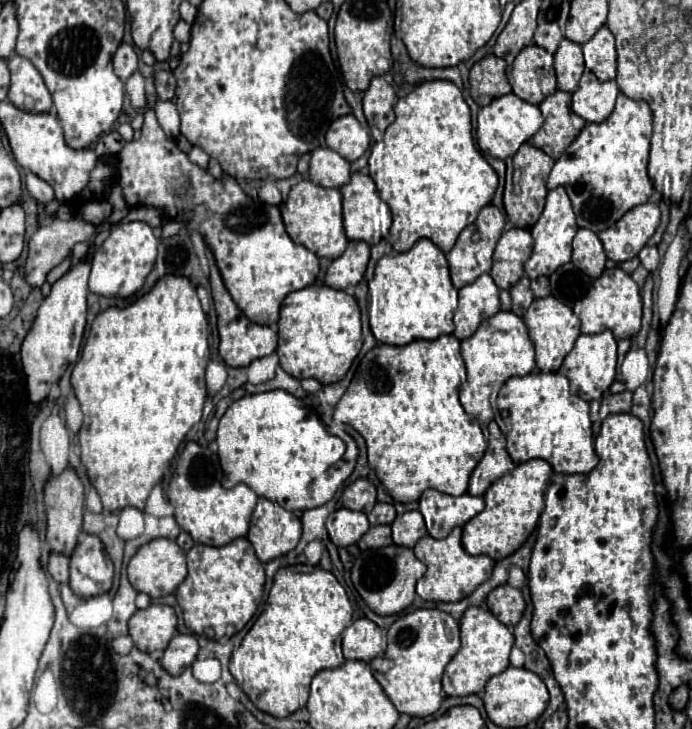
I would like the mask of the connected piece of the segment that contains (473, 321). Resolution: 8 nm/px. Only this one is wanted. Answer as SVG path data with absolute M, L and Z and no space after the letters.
M481 274L475 282L459 290L459 306L455 310L455 332L459 340L469 338L481 320L497 314L501 310L499 288L489 274Z

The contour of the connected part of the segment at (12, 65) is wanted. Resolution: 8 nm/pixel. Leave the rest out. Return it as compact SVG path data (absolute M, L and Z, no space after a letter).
M13 54L7 66L11 72L11 86L7 98L25 112L49 112L53 104L51 94L33 62L25 56Z

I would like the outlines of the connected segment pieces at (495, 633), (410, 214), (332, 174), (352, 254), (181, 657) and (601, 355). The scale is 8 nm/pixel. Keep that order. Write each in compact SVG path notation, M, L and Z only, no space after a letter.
M471 606L461 618L461 648L447 664L442 688L447 696L479 694L491 676L501 674L509 666L509 652L513 648L513 634L487 608Z
M423 82L395 104L395 114L395 122L385 130L383 146L372 146L369 156L369 175L393 212L389 241L393 250L407 252L419 238L429 238L443 252L449 252L459 232L477 218L483 206L491 204L497 188L497 174L476 147L471 134L469 106L453 82Z
M317 148L311 152L309 178L323 188L341 188L351 178L349 162L331 148Z
M349 242L347 250L335 258L325 274L325 284L335 290L345 290L361 282L369 262L369 244L367 242Z
M177 634L165 648L163 658L159 662L171 676L179 676L187 666L191 666L191 662L197 656L197 650L199 650L199 644L197 644L195 636Z
M609 330L599 334L581 334L573 346L573 350L565 356L563 366L559 368L559 374L567 376L571 382L571 392L581 396L583 400L590 402L601 399L609 392L609 386L615 380L617 372L617 342Z

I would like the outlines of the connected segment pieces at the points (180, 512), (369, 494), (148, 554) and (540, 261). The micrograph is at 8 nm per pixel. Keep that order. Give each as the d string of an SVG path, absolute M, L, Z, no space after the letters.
M189 442L179 454L175 476L167 488L167 498L175 508L177 524L191 534L195 542L207 546L225 546L241 538L249 530L249 518L259 496L245 484L227 490L221 486L221 466L217 454L203 450L197 442Z
M359 478L359 480L351 482L349 486L345 486L341 502L349 510L359 510L359 512L369 514L371 508L377 503L376 497L377 492L373 482L365 480L365 478Z
M155 538L155 540L143 544L133 554L133 558L129 560L129 566L127 566L127 576L129 576L129 582L133 584L133 588L149 594L151 598L161 598L161 596L175 592L175 588L185 580L187 573L186 552L183 552L183 548L179 548L179 544L175 540L169 540L169 538Z
M559 186L547 194L547 204L541 212L541 218L537 224L531 228L531 236L535 240L533 244L533 254L525 264L525 274L535 280L539 276L551 276L559 266L567 264L571 260L571 240L577 234L577 224L575 224L575 214L571 208L571 200L565 194L565 190Z

